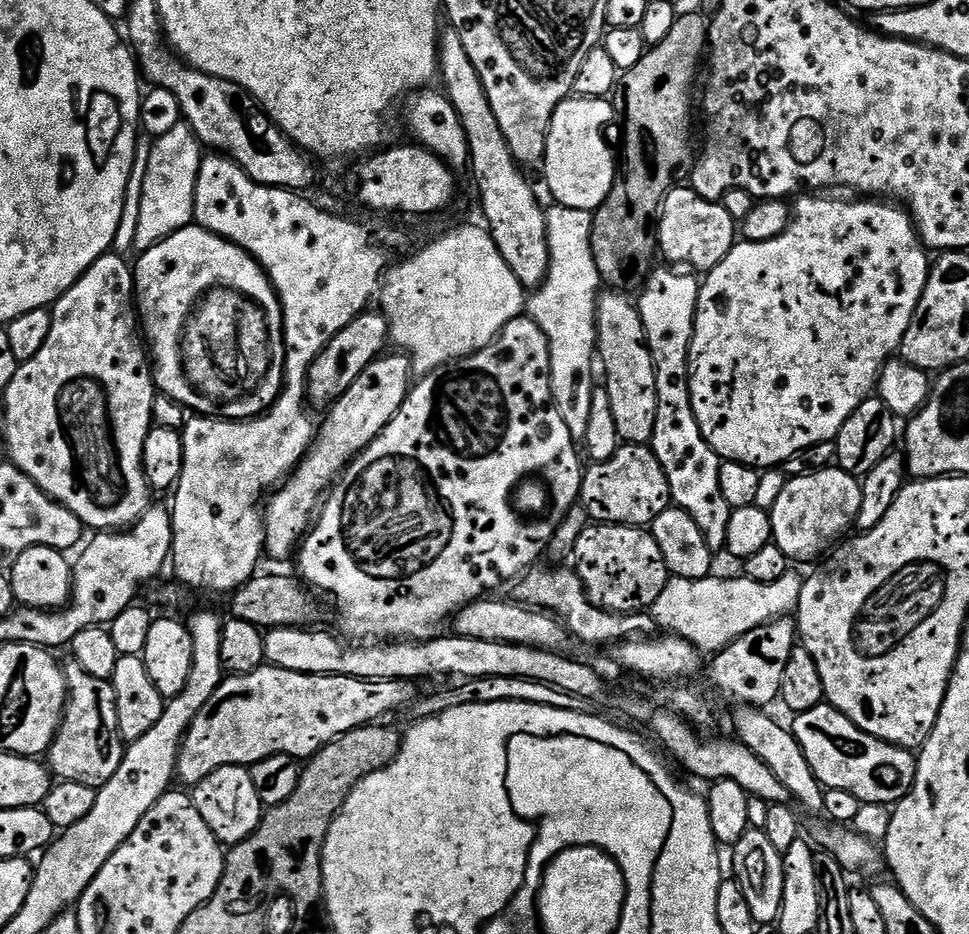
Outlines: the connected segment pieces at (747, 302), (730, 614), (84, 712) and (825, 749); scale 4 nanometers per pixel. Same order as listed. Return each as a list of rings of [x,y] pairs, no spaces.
[[[812,194],[807,198],[801,199],[799,201],[799,203],[801,202],[800,209],[798,207],[795,209],[792,223],[789,224],[785,232],[770,238],[766,242],[754,242],[753,240],[738,242],[732,247],[730,254],[726,254],[726,258],[722,258],[722,262],[718,262],[718,266],[714,266],[711,272],[703,277],[700,285],[696,321],[694,322],[694,338],[690,346],[690,402],[694,410],[694,418],[698,418],[698,430],[702,430],[702,438],[706,438],[706,442],[710,442],[710,446],[719,454],[721,461],[738,462],[757,470],[772,470],[777,466],[784,465],[794,454],[798,454],[810,446],[821,444],[827,440],[835,441],[836,435],[840,433],[842,426],[846,422],[846,418],[850,418],[850,414],[854,414],[854,410],[858,410],[858,406],[862,406],[862,402],[869,399],[876,392],[876,382],[880,378],[880,371],[884,369],[884,363],[887,360],[893,359],[899,353],[902,338],[906,334],[906,330],[918,310],[918,302],[926,290],[926,282],[928,281],[928,273],[930,271],[930,252],[921,242],[920,235],[916,233],[916,225],[912,223],[911,215],[899,203],[885,202],[880,198],[827,200],[826,197],[827,195],[824,194]]]
[[[789,570],[782,574],[782,578],[778,578],[778,582],[769,584],[747,578],[719,580],[718,576],[713,574],[697,580],[672,576],[666,590],[658,594],[658,602],[654,602],[650,609],[657,629],[668,634],[696,632],[694,643],[701,653],[715,654],[742,638],[742,634],[750,634],[750,630],[795,613],[805,582],[805,577],[799,576],[796,570]]]
[[[74,662],[63,665],[64,680],[68,683],[68,703],[64,706],[64,719],[56,737],[52,739],[46,753],[46,763],[55,779],[60,782],[82,782],[82,786],[100,789],[110,782],[114,774],[118,774],[118,766],[124,757],[126,742],[120,737],[118,730],[118,702],[114,698],[114,686],[111,680],[94,678],[94,674],[86,674],[82,666]]]
[[[827,702],[799,713],[791,729],[825,789],[844,790],[861,804],[895,806],[914,786],[917,757],[909,749],[866,734]]]

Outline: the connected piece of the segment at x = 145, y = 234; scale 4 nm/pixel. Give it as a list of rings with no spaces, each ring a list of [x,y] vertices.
[[[181,122],[174,126],[174,130],[151,141],[150,163],[146,166],[146,182],[142,185],[142,211],[138,214],[138,238],[135,246],[137,253],[150,250],[158,242],[170,238],[170,234],[193,223],[201,159],[200,139],[186,122]]]

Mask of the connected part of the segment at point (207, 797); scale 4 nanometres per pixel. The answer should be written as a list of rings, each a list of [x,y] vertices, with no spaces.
[[[239,764],[216,768],[214,774],[202,778],[202,782],[195,784],[190,795],[194,806],[198,806],[198,814],[202,814],[206,826],[214,830],[214,834],[224,846],[231,846],[250,838],[254,830],[258,830],[260,819],[266,811],[264,803],[258,798],[258,790],[254,790],[251,771]]]

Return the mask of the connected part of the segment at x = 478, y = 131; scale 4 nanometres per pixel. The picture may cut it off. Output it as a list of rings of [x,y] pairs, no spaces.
[[[450,26],[440,33],[438,76],[441,81],[444,79],[448,87],[448,100],[462,122],[462,130],[466,130],[470,169],[480,187],[480,208],[488,219],[486,227],[502,258],[506,258],[506,266],[514,270],[514,278],[518,278],[525,289],[535,290],[548,277],[550,266],[550,246],[544,217],[546,208],[540,205],[531,182],[524,177],[525,169],[514,158],[506,142],[506,134],[502,134],[502,126],[498,126],[498,118],[494,118],[484,83],[478,70],[474,70],[474,62],[470,62],[470,54],[466,54],[466,46],[462,46],[462,38],[458,38]]]

